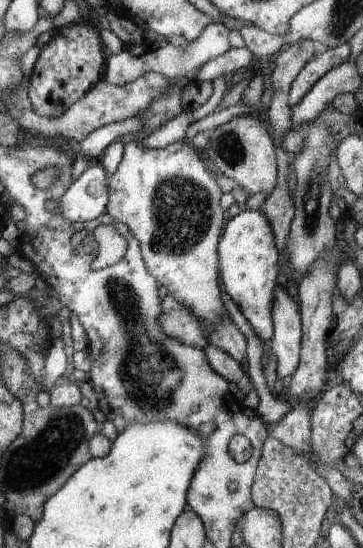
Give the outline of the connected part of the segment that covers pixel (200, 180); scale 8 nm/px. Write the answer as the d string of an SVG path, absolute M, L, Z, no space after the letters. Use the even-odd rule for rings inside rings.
M143 135L124 138L122 160L115 174L107 176L109 201L105 214L124 223L125 228L134 235L140 245L146 268L159 286L164 286L168 295L172 295L178 304L186 307L194 318L205 323L207 346L219 348L242 364L246 361L246 339L224 307L218 284L217 246L228 218L220 207L222 190L218 187L214 174L204 167L201 154L188 144L175 141L165 148L151 149L140 143L143 139Z

